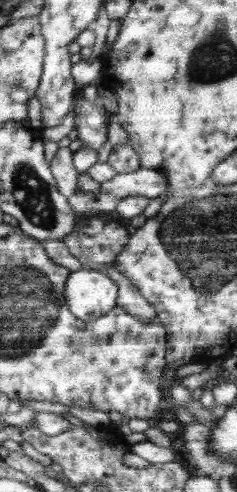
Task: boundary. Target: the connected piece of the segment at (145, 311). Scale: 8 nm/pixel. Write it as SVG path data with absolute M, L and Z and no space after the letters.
M114 267L109 268L106 274L118 287L116 306L128 309L130 314L133 314L139 321L143 321L145 324L151 324L153 321L156 321L157 315L153 305L137 291L137 287L129 281L127 276L119 273Z

